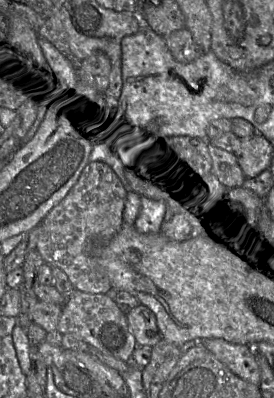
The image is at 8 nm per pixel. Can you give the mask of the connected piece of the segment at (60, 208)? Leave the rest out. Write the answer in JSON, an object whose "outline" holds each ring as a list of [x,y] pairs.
{"outline":[[[92,161],[69,194],[40,224],[36,250],[45,264],[66,273],[75,290],[91,294],[113,291],[105,270],[92,256],[92,248],[95,243],[107,243],[121,230],[128,192],[112,166]]]}

